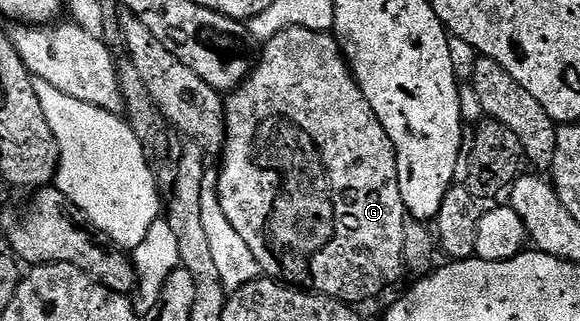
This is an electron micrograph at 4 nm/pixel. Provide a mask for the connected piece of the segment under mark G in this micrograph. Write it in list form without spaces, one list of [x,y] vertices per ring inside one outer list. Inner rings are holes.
[[[288,27],[275,37],[264,40],[261,56],[256,56],[255,66],[249,78],[240,87],[228,92],[223,103],[225,112],[225,142],[220,152],[221,165],[218,177],[218,199],[223,213],[230,221],[234,233],[246,243],[247,249],[255,255],[260,270],[268,278],[284,281],[298,289],[325,295],[328,299],[339,299],[342,303],[358,305],[364,299],[373,299],[388,283],[403,275],[403,225],[407,222],[407,212],[403,197],[399,193],[397,176],[397,155],[391,141],[379,125],[375,113],[363,93],[357,87],[357,80],[344,55],[341,44],[327,31],[312,31],[302,27]]]

